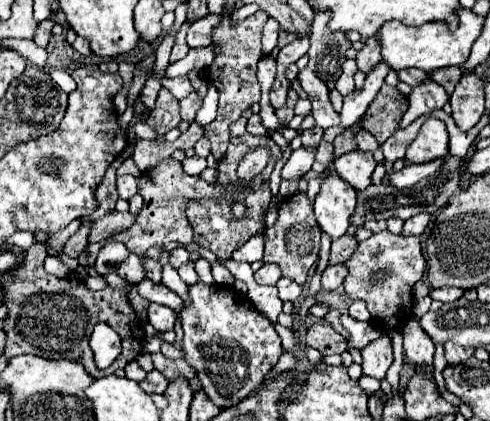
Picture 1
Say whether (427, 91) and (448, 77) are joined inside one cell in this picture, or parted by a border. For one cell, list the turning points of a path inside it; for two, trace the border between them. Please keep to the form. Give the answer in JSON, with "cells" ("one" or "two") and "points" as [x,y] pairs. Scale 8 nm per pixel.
{"cells":"two","points":[[430,78],[434,82],[440,84],[440,86],[443,86],[444,90],[446,91],[446,94],[448,94],[449,97]]}

